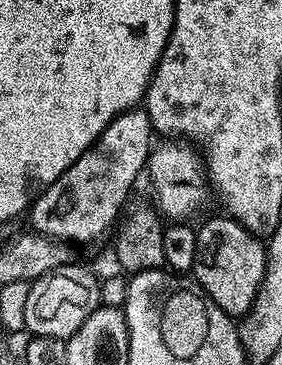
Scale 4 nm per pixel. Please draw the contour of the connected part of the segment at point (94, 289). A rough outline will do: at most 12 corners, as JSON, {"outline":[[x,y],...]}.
{"outline":[[68,264],[36,278],[26,333],[72,338],[100,307],[100,279]]}

